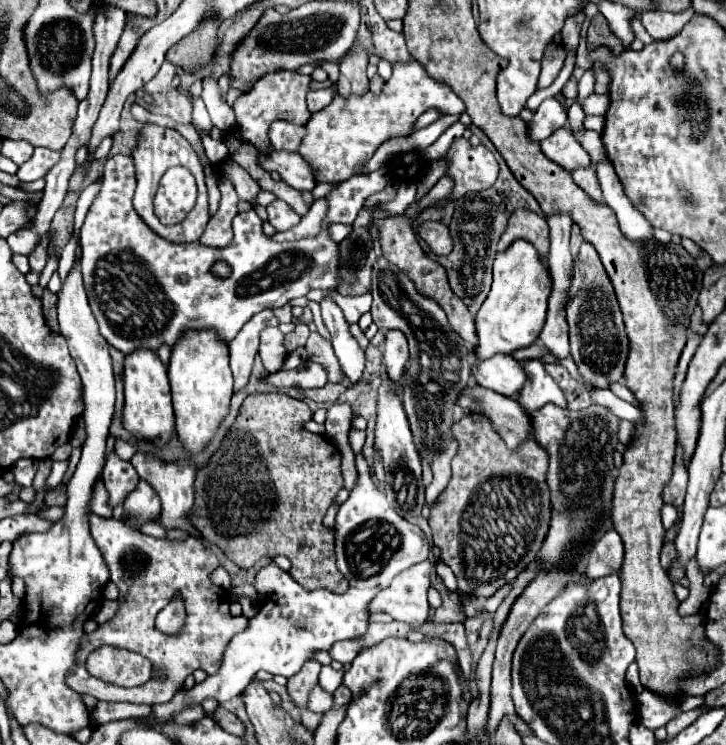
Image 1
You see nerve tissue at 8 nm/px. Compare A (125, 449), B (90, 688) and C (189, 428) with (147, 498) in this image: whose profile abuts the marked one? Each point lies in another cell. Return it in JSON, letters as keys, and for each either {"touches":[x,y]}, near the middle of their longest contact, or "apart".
{"A":"apart","B":{"touches":[129,526]},"C":"apart"}

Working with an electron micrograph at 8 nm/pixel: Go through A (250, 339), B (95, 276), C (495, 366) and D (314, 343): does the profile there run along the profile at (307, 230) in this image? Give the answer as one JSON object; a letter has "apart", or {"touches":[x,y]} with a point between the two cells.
{"A":"apart","B":{"touches":[308,237]},"C":"apart","D":"apart"}

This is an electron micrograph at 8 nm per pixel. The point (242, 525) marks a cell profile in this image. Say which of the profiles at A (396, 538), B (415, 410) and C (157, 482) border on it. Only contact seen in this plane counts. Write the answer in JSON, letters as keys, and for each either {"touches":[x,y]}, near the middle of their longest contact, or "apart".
{"A":{"touches":[321,587]},"B":"apart","C":{"touches":[192,508]}}

